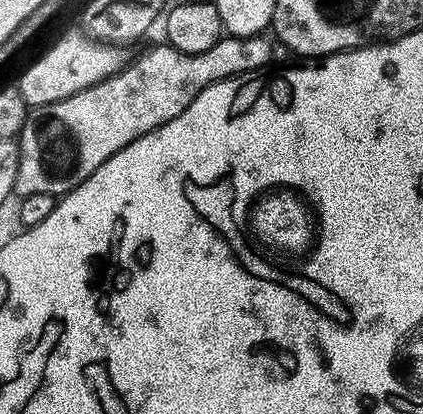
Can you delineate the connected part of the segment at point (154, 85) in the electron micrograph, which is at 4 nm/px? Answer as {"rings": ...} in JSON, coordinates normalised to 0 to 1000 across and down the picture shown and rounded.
{"rings":[[[541,82],[527,85],[522,97],[511,101],[511,111],[501,111],[494,121],[482,121],[482,130],[435,130],[426,121],[385,111],[385,116],[355,116],[338,130],[329,145],[310,143],[286,174],[270,179],[243,196],[229,198],[222,208],[208,208],[206,215],[189,217],[187,225],[170,227],[168,234],[151,237],[128,251],[95,254],[83,258],[78,268],[61,283],[61,300],[52,307],[47,336],[43,338],[43,360],[47,362],[47,411],[43,413],[43,452],[40,461],[52,473],[66,469],[123,469],[130,478],[144,478],[165,464],[189,440],[199,440],[199,430],[208,430],[239,396],[255,391],[255,382],[265,382],[265,372],[274,372],[284,362],[293,362],[293,353],[303,353],[303,343],[322,343],[322,333],[331,333],[340,324],[350,324],[359,314],[369,314],[388,295],[407,295],[407,285],[416,285],[416,275],[435,275],[435,266],[444,256],[454,256],[454,237],[463,237],[463,227],[473,227],[473,217],[482,217],[492,208],[501,208],[515,193],[534,193],[541,184],[574,184],[582,174],[608,174],[626,167],[641,152],[638,133],[645,130],[650,109],[626,97],[626,85],[608,85],[596,89],[558,89]]]}

